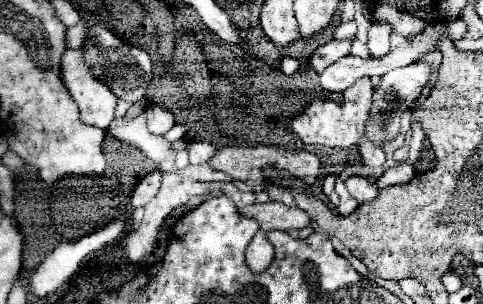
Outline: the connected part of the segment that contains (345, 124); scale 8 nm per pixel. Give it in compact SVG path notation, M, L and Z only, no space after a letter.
M365 76L358 79L342 94L343 104L329 100L329 106L321 106L320 99L312 100L296 118L292 118L292 122L290 122L292 130L298 134L298 138L304 144L322 144L322 146L332 146L332 148L334 146L348 148L348 146L356 144L360 148L360 158L362 158L364 166L372 166L372 168L382 166L386 160L384 148L370 144L364 136L364 124L368 120L368 110L370 110L370 102L372 102L372 94L374 94L370 77Z

